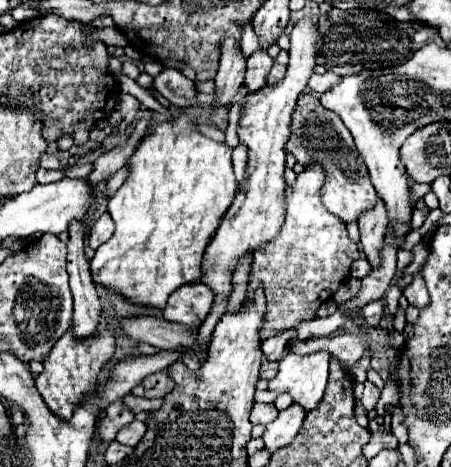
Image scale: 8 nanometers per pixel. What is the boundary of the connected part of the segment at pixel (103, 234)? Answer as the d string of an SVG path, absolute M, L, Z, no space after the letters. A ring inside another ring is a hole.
M103 213L95 221L95 225L93 225L91 233L89 233L89 245L91 245L91 249L97 249L101 243L105 243L113 235L113 229L115 229L115 225L113 225L111 215L109 213Z

